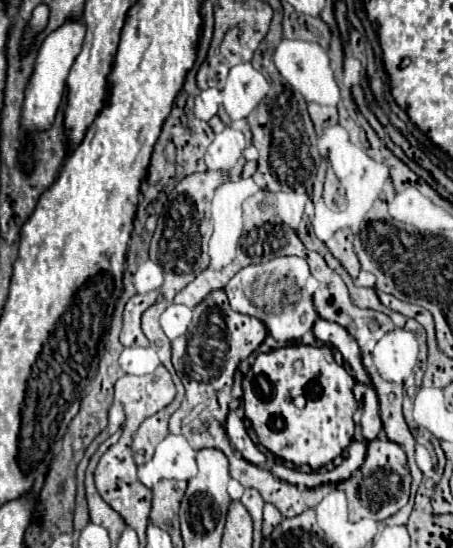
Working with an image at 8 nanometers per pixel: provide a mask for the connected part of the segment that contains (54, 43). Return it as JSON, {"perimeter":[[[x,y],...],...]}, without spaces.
{"perimeter":[[[67,21],[63,27],[53,31],[39,47],[39,55],[35,61],[35,69],[31,75],[31,81],[25,91],[25,103],[23,103],[23,129],[47,129],[51,121],[55,119],[55,113],[59,109],[63,91],[65,91],[65,79],[69,75],[69,69],[75,61],[75,57],[81,51],[81,43],[85,37],[85,27],[79,21]]]}

